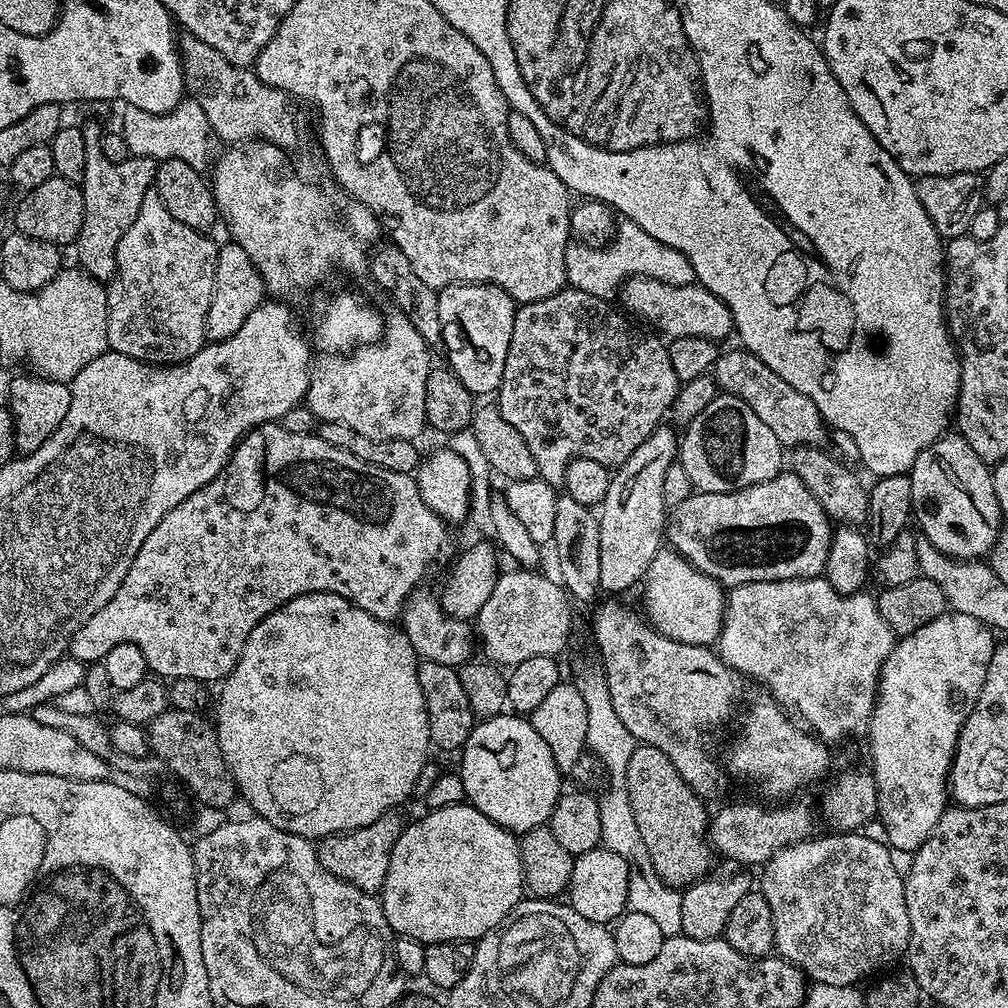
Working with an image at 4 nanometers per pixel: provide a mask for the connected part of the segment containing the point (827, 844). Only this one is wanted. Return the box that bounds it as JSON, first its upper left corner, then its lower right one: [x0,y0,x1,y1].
[758,831,910,986]

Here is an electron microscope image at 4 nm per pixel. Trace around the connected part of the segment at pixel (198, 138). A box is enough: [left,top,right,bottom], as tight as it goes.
[118,98,214,172]

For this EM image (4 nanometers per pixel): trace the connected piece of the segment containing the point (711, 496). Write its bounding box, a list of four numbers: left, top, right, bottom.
[666,470,833,589]

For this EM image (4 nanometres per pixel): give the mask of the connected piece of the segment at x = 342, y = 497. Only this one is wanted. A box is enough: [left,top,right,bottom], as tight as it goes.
[70,422,449,682]

